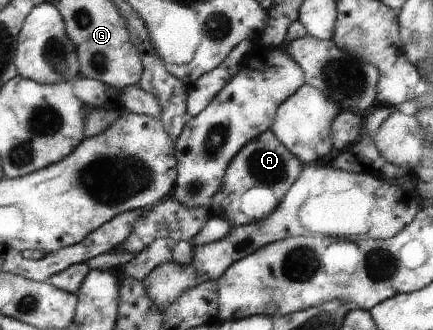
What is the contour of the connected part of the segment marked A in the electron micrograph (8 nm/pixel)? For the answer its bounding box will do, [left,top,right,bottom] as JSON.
[210,129,302,224]

